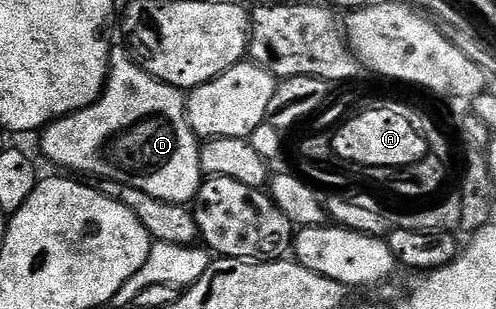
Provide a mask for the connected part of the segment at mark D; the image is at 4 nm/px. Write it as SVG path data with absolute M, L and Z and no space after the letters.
M114 52L109 58L109 78L105 80L105 89L97 101L46 125L40 134L41 149L47 160L54 161L61 168L58 170L68 171L73 175L86 173L101 181L123 183L139 191L147 191L147 195L155 195L155 199L185 205L196 197L203 180L199 163L201 145L189 125L185 99L186 94L182 90L154 79L128 52Z

